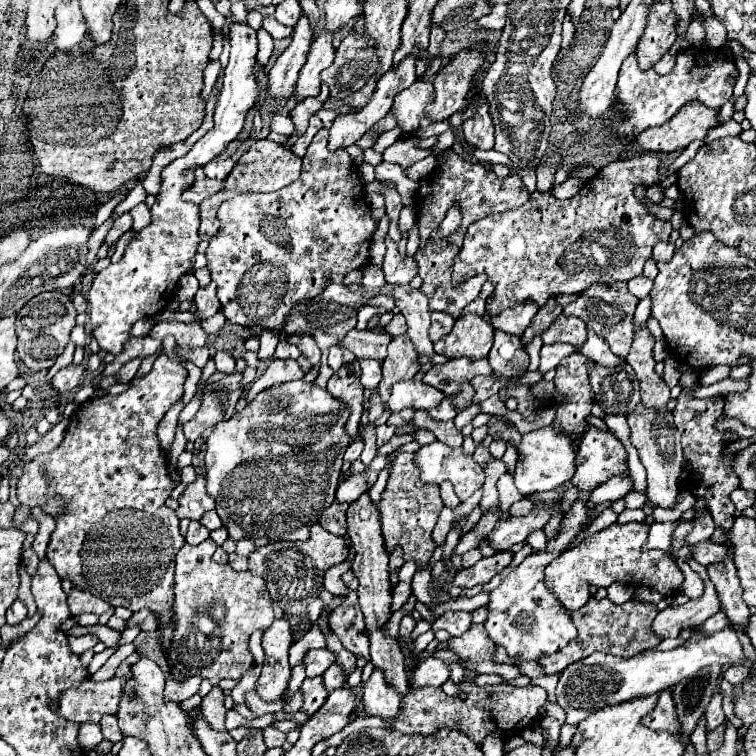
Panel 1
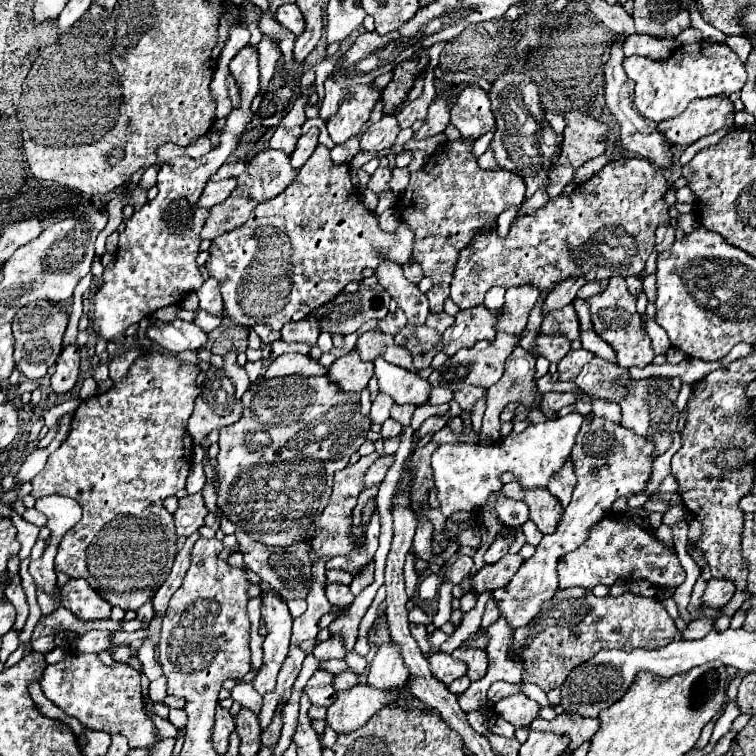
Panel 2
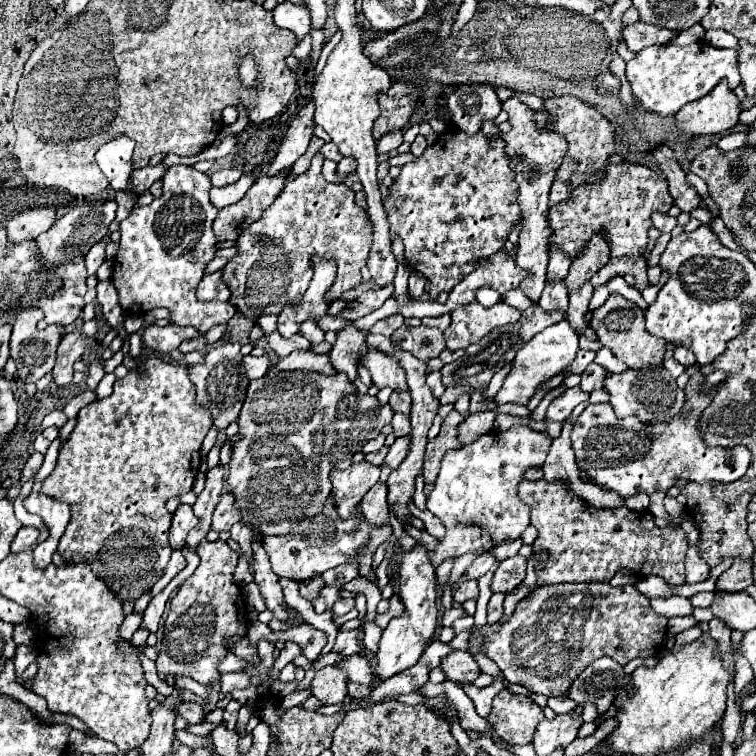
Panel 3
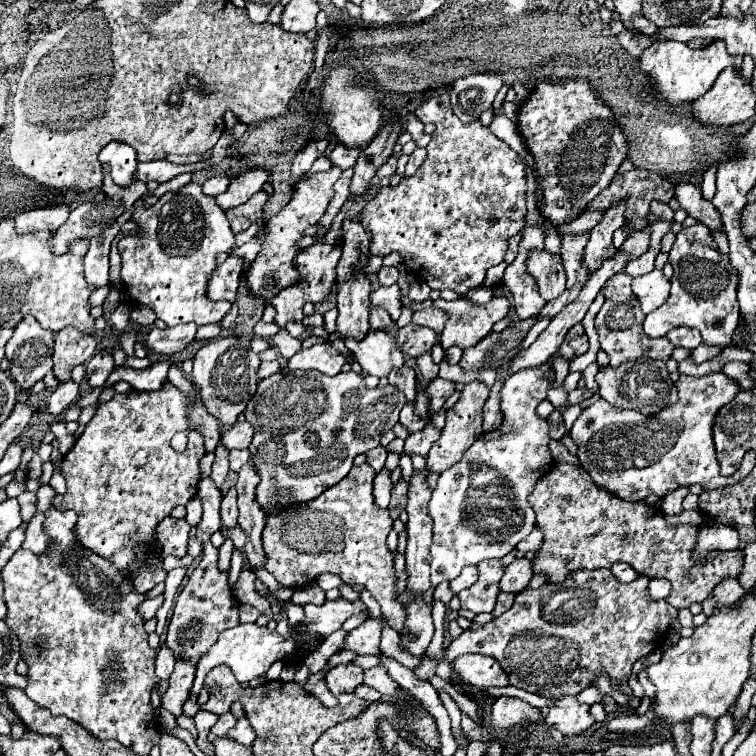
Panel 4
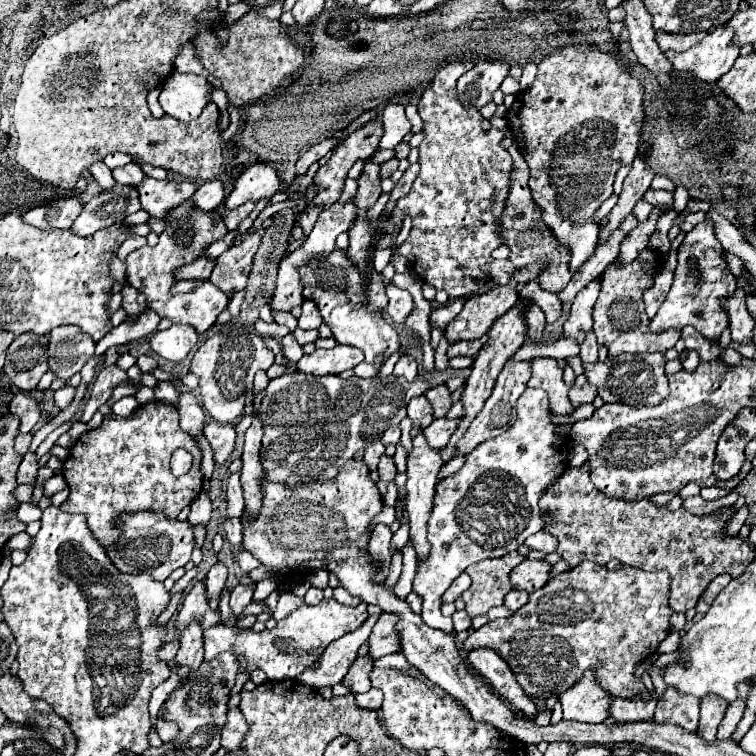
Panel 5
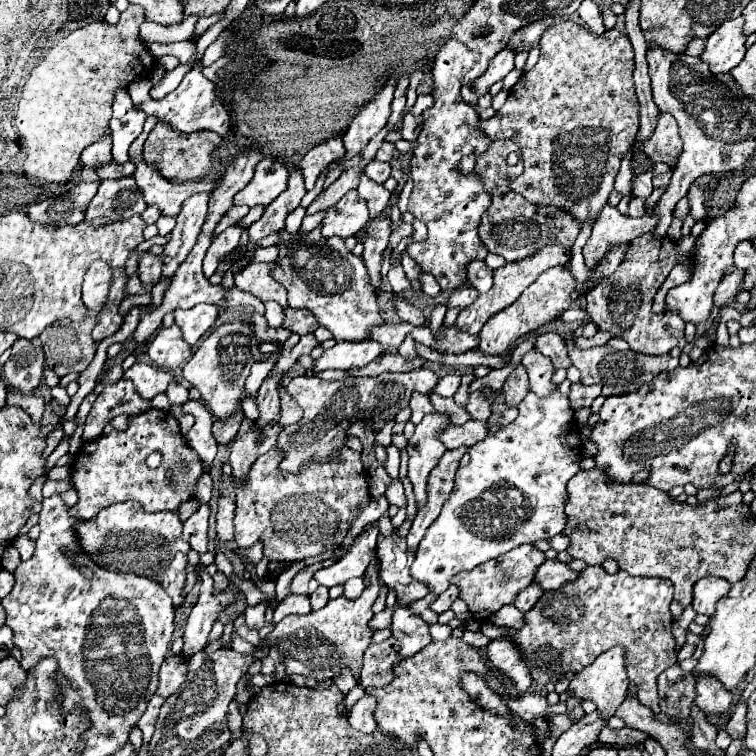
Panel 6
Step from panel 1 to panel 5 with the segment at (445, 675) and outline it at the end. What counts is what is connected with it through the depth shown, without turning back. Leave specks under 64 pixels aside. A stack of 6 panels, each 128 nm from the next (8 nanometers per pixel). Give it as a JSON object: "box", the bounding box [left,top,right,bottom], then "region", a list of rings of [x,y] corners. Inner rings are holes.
{"box":[466,648,536,722],"region":[[[488,648],[472,650],[466,660],[468,660],[468,666],[472,668],[472,672],[476,672],[482,678],[486,678],[486,682],[504,700],[508,700],[510,704],[514,704],[528,722],[534,720],[534,716],[536,716],[536,704],[532,702],[532,698],[528,698],[520,690],[520,686],[516,682],[516,676],[512,674],[512,670],[508,668],[508,664],[494,650],[488,650]]]}

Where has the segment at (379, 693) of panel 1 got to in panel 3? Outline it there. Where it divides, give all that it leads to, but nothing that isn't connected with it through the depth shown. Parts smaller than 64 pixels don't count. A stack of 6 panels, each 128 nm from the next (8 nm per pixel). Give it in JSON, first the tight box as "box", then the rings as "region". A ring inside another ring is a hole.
{"box":[376,544,438,680],"region":[[[418,544],[414,550],[410,550],[402,556],[400,570],[398,570],[398,584],[400,584],[398,596],[400,596],[406,612],[400,618],[392,618],[388,628],[382,632],[378,652],[376,652],[376,662],[378,662],[376,676],[380,680],[396,676],[396,674],[404,672],[406,668],[414,666],[424,652],[424,644],[432,638],[432,634],[436,630],[438,588],[436,588],[434,566],[430,564],[430,558],[422,544]]]}

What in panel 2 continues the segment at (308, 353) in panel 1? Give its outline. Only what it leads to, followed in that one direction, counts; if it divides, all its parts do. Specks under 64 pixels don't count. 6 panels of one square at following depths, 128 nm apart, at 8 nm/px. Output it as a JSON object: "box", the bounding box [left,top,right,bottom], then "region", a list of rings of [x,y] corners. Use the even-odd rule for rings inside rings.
{"box":[280,320,320,346],"region":[[[300,320],[294,324],[286,324],[280,330],[280,334],[282,334],[282,340],[286,342],[304,342],[308,346],[316,346],[320,330],[316,320]]]}

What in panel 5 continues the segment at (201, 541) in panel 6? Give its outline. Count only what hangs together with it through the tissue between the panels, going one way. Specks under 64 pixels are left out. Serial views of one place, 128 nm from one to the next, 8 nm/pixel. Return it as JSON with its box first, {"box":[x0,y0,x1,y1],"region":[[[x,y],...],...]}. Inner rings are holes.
{"box":[188,492,212,526],"region":[[[200,492],[200,496],[192,502],[190,508],[192,508],[192,512],[190,512],[190,516],[188,516],[188,522],[190,522],[192,526],[194,526],[194,524],[208,524],[212,508],[210,508],[210,498],[208,498],[206,492]]]}

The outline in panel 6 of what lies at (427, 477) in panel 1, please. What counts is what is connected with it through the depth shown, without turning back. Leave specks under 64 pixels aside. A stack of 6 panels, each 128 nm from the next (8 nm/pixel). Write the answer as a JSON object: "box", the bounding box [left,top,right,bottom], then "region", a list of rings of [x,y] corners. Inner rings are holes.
{"box":[410,392,580,640],"region":[[[528,392],[518,410],[516,422],[470,448],[470,464],[458,468],[452,496],[416,550],[410,574],[436,596],[458,572],[472,570],[516,546],[552,538],[566,526],[566,482],[580,470],[580,440],[570,402],[560,392],[548,398]],[[430,624],[430,634],[432,634],[432,640],[446,640],[452,636],[452,628],[448,624]]]}

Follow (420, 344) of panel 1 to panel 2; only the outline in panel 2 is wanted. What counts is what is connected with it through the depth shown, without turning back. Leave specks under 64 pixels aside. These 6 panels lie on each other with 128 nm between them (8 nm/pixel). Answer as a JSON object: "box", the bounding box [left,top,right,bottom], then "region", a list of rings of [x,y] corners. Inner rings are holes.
{"box":[376,260,430,326],"region":[[[390,260],[382,262],[376,268],[376,276],[380,280],[380,286],[388,290],[388,294],[396,300],[400,310],[406,314],[408,324],[422,326],[426,322],[426,316],[430,314],[426,294],[422,294],[416,284],[404,278],[400,264],[390,262]]]}

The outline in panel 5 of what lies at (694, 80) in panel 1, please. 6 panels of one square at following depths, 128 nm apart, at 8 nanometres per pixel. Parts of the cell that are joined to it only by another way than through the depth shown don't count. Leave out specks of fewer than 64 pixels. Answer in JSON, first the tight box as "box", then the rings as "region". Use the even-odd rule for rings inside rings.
{"box":[664,28,740,82],"region":[[[716,28],[690,50],[666,50],[664,56],[678,74],[688,74],[700,82],[716,82],[740,56],[740,48],[732,44],[732,36],[732,28]]]}

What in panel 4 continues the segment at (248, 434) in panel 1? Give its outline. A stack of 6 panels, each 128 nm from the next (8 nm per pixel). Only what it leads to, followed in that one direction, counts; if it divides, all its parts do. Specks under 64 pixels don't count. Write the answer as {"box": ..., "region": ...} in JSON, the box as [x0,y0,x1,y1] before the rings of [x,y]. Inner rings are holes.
{"box":[246,372,406,516],"region":[[[278,372],[274,376],[268,376],[264,380],[258,382],[258,390],[256,394],[250,398],[248,406],[246,406],[246,422],[252,424],[254,428],[254,438],[252,438],[252,444],[250,444],[250,458],[252,458],[252,464],[260,476],[260,484],[256,486],[256,502],[260,504],[260,508],[264,510],[266,516],[274,516],[274,514],[280,514],[284,508],[292,508],[292,506],[298,506],[298,504],[304,504],[304,502],[310,502],[314,500],[316,496],[320,496],[324,490],[328,490],[330,486],[334,486],[336,482],[340,482],[352,468],[352,460],[356,454],[366,454],[368,450],[376,448],[378,446],[378,440],[384,432],[388,432],[396,422],[398,422],[398,414],[402,410],[402,406],[406,404],[406,398],[402,392],[398,392],[394,386],[386,386],[384,390],[380,388],[374,388],[374,390],[368,390],[364,386],[364,380],[362,376],[358,376],[356,372],[340,372],[336,376],[324,376],[322,372]]]}

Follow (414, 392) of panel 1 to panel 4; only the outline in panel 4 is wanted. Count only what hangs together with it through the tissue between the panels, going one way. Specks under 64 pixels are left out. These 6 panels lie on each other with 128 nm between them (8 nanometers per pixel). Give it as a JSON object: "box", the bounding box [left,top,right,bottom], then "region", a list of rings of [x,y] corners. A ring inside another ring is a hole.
{"box":[346,330,404,378],"region":[[[370,330],[362,342],[346,340],[346,348],[356,356],[358,364],[376,378],[386,378],[392,368],[404,366],[404,354],[388,332]]]}

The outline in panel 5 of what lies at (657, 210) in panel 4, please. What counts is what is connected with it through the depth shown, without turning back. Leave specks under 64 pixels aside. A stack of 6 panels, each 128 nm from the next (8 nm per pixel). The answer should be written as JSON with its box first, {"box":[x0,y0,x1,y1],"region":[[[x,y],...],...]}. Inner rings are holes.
{"box":[644,188,672,210],"region":[[[652,188],[644,194],[644,200],[650,202],[652,206],[662,206],[672,210],[672,194],[670,192],[654,192]]]}

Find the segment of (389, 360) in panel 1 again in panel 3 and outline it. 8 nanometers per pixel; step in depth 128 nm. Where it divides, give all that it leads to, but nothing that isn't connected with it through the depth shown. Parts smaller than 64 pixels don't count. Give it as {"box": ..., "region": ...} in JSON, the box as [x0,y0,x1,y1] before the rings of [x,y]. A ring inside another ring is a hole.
{"box":[392,324,446,362],"region":[[[404,324],[392,334],[392,342],[400,350],[408,350],[416,354],[422,362],[430,358],[438,358],[440,352],[446,348],[446,340],[438,328],[428,326],[408,326]]]}

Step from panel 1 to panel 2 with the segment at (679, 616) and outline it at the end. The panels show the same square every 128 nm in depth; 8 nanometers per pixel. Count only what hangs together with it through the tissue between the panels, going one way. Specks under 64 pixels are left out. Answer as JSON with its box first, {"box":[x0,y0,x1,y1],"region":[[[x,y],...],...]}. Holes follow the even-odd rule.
{"box":[662,504,734,608],"region":[[[683,504],[670,508],[666,513],[663,514],[662,522],[667,525],[675,525],[679,522],[690,519],[690,512],[685,508]],[[712,578],[702,594],[702,604],[706,608],[722,608],[734,594],[734,584],[724,578]]]}

